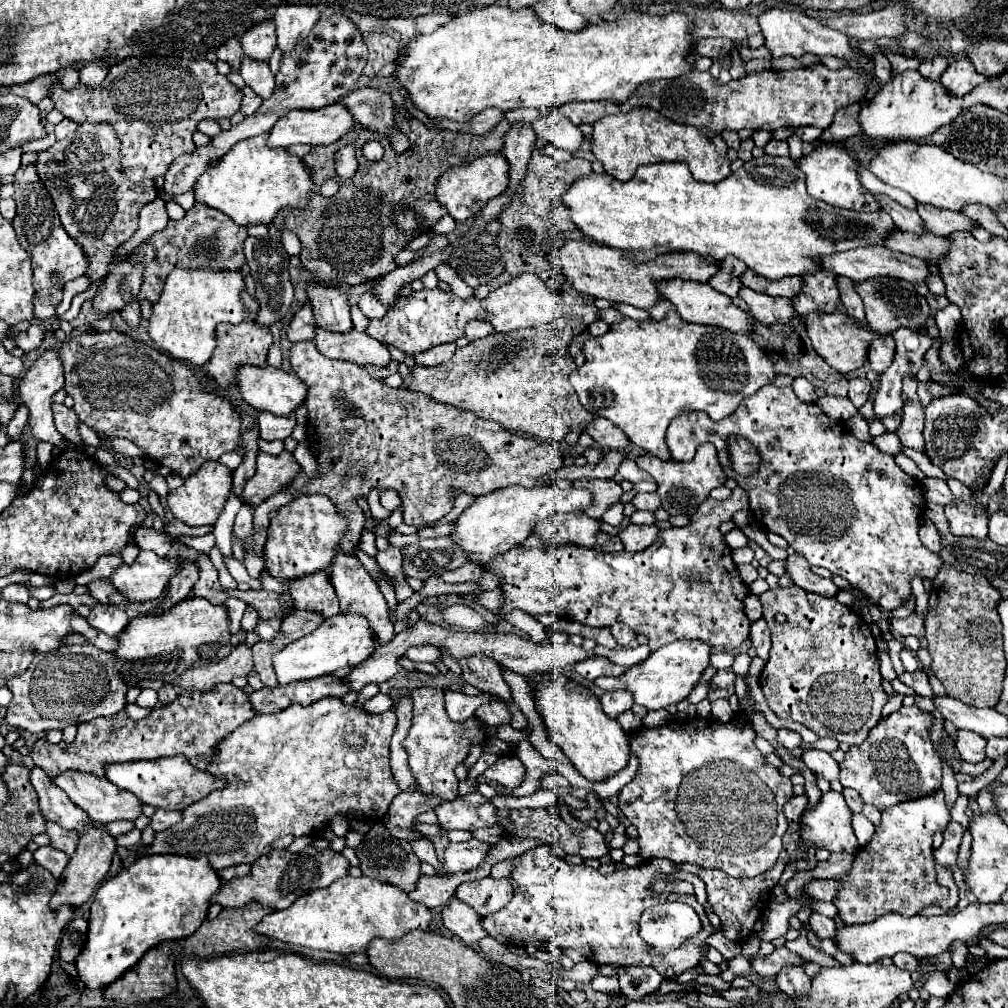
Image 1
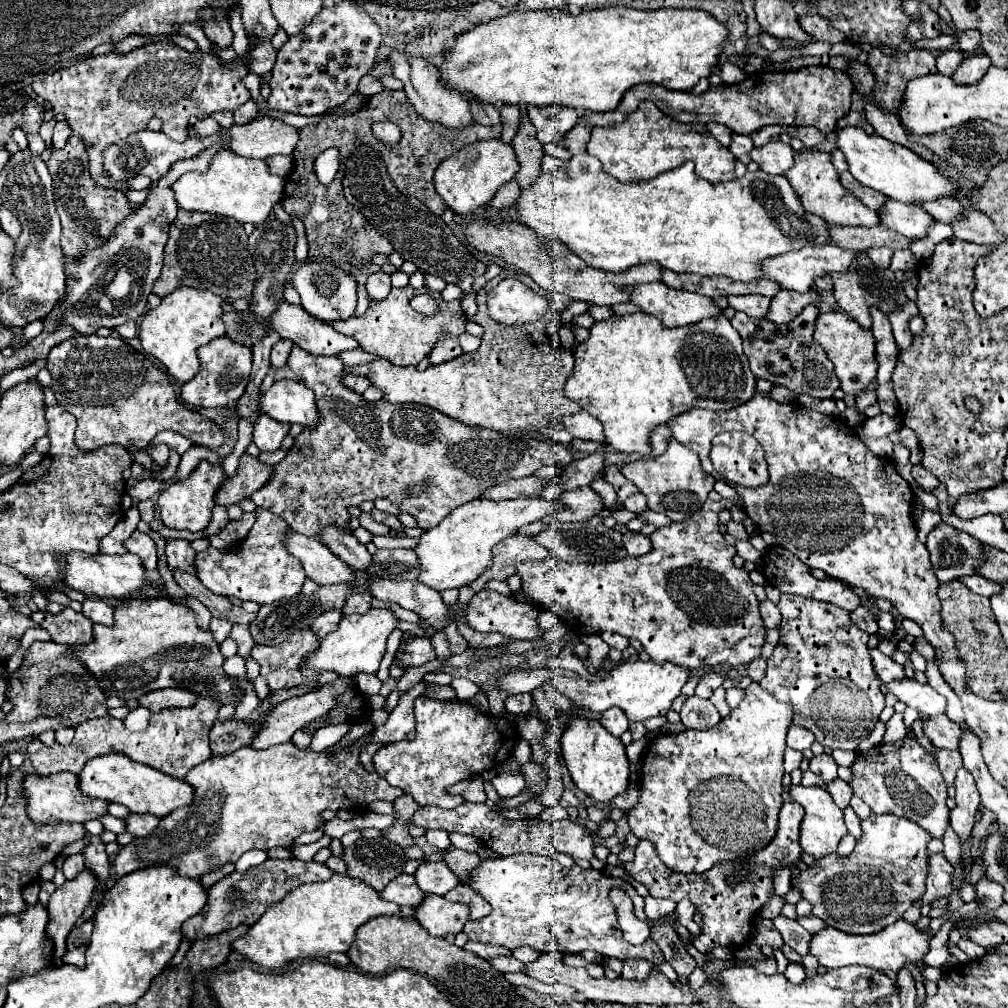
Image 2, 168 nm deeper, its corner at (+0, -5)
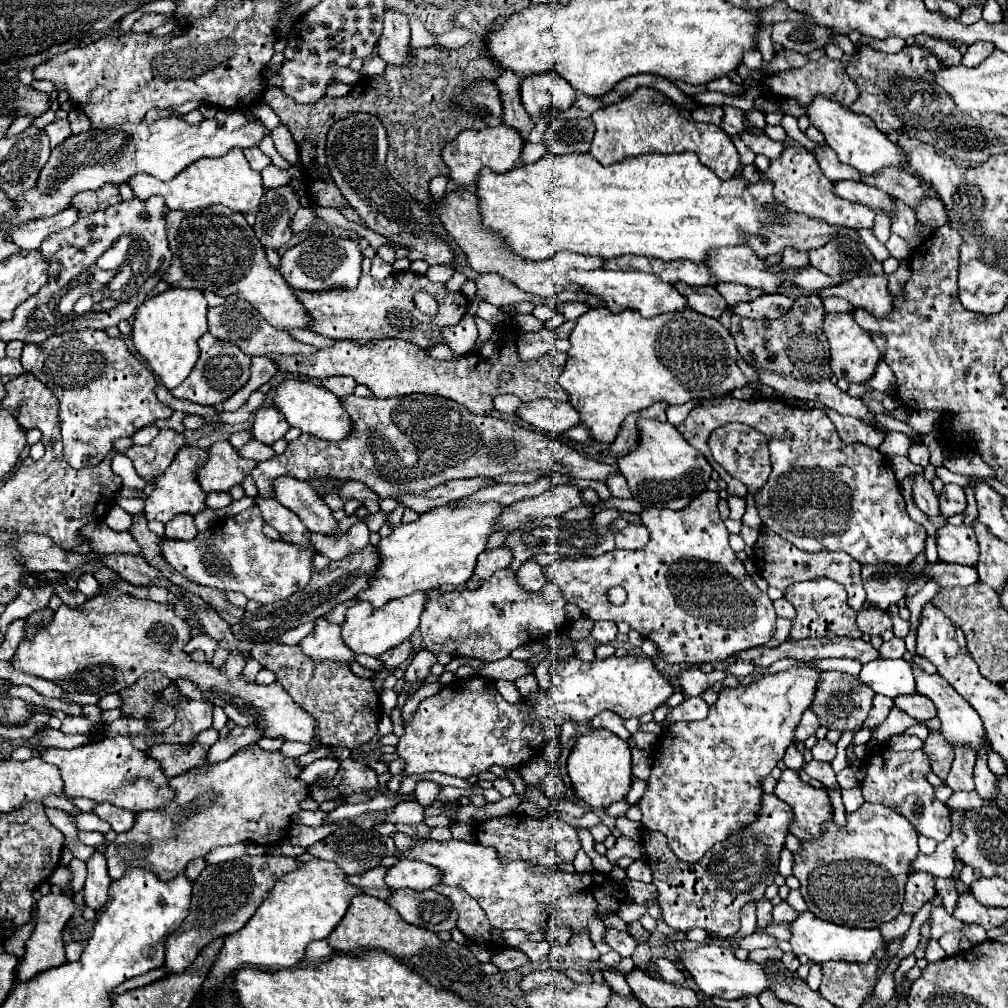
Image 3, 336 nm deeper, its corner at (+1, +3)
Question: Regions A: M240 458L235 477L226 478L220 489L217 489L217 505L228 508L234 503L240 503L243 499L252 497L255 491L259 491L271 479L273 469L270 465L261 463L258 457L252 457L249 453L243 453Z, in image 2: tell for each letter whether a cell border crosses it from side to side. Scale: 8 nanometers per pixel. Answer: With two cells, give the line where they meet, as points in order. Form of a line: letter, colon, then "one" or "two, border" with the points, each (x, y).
A: one

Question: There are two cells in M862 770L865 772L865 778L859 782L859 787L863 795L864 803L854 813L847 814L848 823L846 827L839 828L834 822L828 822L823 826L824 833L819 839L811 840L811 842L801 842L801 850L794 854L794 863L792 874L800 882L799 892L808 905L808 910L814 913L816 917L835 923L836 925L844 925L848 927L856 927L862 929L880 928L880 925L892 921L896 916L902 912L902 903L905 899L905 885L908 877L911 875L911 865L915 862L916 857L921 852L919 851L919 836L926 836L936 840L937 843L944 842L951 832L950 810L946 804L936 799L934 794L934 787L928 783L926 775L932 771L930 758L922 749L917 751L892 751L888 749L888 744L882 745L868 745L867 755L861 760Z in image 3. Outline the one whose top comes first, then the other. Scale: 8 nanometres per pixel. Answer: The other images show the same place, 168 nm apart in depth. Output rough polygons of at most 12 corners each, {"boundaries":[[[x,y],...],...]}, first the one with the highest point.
{"boundaries":[[[868,745],[859,787],[919,836],[944,842],[950,810],[936,799],[922,749]],[[864,802],[801,842],[808,910],[880,928],[902,912],[919,833]]]}

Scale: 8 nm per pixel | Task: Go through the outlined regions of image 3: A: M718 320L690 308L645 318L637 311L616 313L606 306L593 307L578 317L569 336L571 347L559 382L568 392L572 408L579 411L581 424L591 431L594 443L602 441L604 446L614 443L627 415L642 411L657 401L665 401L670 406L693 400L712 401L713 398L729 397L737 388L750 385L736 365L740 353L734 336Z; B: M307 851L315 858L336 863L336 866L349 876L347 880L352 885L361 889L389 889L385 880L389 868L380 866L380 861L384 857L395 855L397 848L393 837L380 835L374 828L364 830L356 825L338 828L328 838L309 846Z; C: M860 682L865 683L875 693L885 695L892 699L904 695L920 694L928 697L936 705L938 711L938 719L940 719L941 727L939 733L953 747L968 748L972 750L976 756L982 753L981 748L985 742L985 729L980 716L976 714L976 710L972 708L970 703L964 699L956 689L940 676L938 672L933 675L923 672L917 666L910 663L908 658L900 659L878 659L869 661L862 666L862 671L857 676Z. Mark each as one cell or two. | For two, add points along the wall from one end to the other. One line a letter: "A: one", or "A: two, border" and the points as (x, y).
A: one
B: two, border (379, 866), (364, 872), (349, 876)
C: two, border (912, 665), (910, 668), (915, 676), (917, 693)

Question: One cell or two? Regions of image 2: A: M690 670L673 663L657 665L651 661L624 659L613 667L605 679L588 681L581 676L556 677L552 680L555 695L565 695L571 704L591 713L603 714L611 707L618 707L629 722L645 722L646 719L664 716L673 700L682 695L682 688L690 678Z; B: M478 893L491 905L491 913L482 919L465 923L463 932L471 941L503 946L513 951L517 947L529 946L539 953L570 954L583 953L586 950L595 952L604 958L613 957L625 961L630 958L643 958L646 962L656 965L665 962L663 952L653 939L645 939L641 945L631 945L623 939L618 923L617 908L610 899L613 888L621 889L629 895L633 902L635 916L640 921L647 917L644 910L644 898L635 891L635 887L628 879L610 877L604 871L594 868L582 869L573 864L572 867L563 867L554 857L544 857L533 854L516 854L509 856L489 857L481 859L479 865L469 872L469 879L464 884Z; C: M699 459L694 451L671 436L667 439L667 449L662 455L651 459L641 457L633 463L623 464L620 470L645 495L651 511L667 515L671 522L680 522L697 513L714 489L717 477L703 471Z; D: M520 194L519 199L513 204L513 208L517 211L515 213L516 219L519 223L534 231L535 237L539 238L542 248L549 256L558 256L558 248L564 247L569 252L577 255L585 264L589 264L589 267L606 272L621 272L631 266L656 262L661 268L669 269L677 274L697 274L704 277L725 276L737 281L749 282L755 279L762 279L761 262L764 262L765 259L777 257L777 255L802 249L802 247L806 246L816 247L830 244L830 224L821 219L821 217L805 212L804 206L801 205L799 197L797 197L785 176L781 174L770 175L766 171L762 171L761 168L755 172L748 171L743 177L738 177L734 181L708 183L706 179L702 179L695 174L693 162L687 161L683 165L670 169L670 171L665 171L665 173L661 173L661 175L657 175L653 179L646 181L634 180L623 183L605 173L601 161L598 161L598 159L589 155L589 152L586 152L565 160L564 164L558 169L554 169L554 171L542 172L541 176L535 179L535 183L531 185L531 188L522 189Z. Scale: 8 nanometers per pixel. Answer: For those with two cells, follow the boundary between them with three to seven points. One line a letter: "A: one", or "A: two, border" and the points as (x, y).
A: one
B: one
C: one
D: one

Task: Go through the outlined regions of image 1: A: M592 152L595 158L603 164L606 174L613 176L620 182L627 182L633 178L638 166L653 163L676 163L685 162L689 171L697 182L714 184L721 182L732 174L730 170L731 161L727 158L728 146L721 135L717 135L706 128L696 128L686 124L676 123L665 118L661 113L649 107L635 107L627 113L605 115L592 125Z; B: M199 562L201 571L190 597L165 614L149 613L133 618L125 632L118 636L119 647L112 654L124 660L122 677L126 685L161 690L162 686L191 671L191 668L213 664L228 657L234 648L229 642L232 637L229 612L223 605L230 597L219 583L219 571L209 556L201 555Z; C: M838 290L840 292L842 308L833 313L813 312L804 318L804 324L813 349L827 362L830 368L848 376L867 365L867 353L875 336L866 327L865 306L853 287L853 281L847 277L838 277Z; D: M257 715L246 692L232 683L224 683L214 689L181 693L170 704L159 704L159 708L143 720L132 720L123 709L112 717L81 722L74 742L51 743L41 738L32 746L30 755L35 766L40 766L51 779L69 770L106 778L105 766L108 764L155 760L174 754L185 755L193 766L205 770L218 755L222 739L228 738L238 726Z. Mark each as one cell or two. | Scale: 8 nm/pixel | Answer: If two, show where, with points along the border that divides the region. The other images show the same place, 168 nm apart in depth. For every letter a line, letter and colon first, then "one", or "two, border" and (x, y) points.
A: one
B: two, border (191, 596), (203, 596), (211, 602), (222, 604)
C: two, border (842, 309), (853, 318), (865, 327)
D: one

